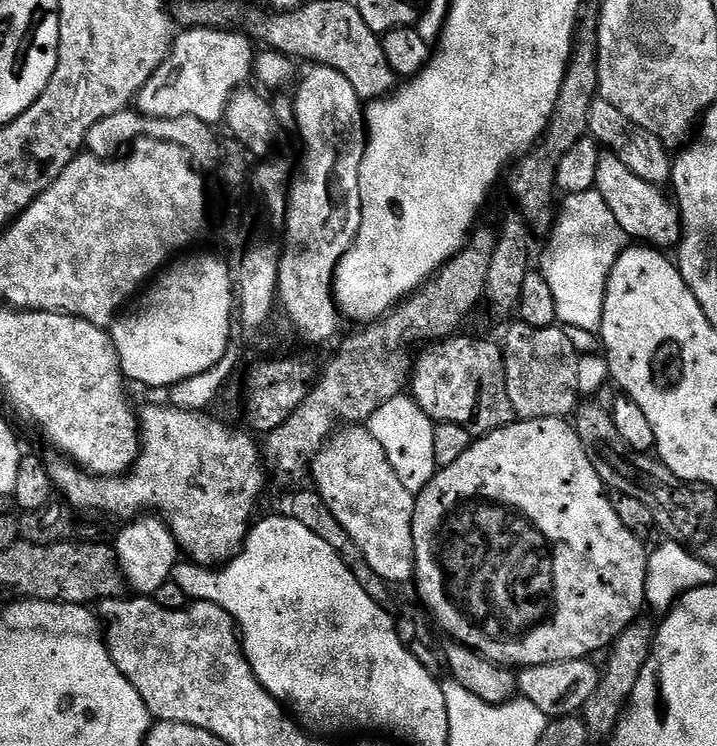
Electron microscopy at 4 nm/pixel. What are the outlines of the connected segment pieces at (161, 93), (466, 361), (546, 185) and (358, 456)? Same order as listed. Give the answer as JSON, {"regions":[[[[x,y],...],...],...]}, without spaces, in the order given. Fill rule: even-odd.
{"regions":[[[[190,28],[181,31],[172,41],[172,49],[166,62],[162,62],[162,66],[154,70],[150,82],[142,86],[142,90],[134,101],[135,107],[144,116],[152,118],[189,116],[190,118],[202,118],[202,122],[213,126],[219,125],[219,120],[221,123],[228,115],[228,103],[232,101],[232,96],[249,83],[248,76],[250,80],[254,72],[253,41],[247,35],[245,36],[240,33],[240,30],[223,28]]],[[[457,334],[447,340],[433,342],[415,357],[410,381],[410,395],[416,405],[433,421],[442,424],[462,426],[473,437],[487,436],[489,432],[505,428],[517,419],[514,406],[510,406],[510,394],[506,394],[506,370],[504,369],[504,349],[492,340],[475,340],[472,336]]],[[[596,2],[585,3],[580,22],[576,25],[576,42],[572,46],[572,60],[568,63],[566,78],[554,106],[554,114],[548,123],[548,129],[539,144],[515,165],[516,173],[512,176],[512,196],[520,203],[519,211],[525,221],[533,225],[544,224],[553,219],[554,204],[552,199],[558,196],[556,175],[558,162],[579,140],[589,135],[588,123],[592,103],[598,99],[600,83],[598,82],[598,22],[600,5]],[[533,220],[533,221],[532,221]]],[[[344,426],[327,442],[323,450],[316,455],[310,469],[310,480],[313,480],[315,491],[319,492],[322,502],[330,506],[330,514],[338,518],[342,530],[354,538],[354,546],[362,550],[370,570],[378,574],[389,586],[413,583],[416,575],[416,559],[414,558],[414,510],[416,496],[394,474],[394,466],[390,466],[390,458],[386,458],[386,450],[378,443],[378,438],[370,434],[364,426]]]]}

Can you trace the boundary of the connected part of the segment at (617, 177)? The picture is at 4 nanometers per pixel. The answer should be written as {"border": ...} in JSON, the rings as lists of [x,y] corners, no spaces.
{"border":[[[601,153],[595,191],[602,194],[606,206],[609,206],[611,214],[623,228],[625,237],[656,248],[667,248],[670,245],[674,248],[683,239],[683,224],[675,201],[669,195],[666,197],[659,185],[638,178],[616,155]]]}

